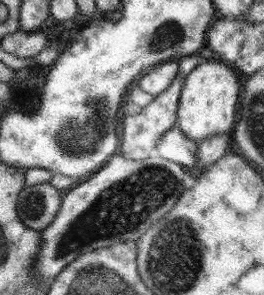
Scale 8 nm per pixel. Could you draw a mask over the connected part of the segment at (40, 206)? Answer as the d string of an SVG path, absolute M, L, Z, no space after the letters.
M49 182L26 186L17 198L17 215L28 228L43 231L60 210L64 192Z

